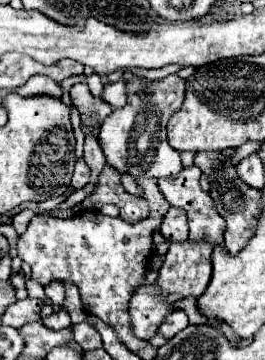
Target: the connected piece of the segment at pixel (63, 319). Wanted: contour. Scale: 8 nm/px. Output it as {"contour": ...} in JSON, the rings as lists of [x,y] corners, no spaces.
{"contour":[[[62,309],[60,313],[52,313],[52,315],[44,317],[44,319],[42,319],[42,323],[44,323],[46,327],[50,327],[50,329],[58,331],[58,329],[66,329],[66,327],[70,325],[70,317],[68,317],[68,313]]]}

